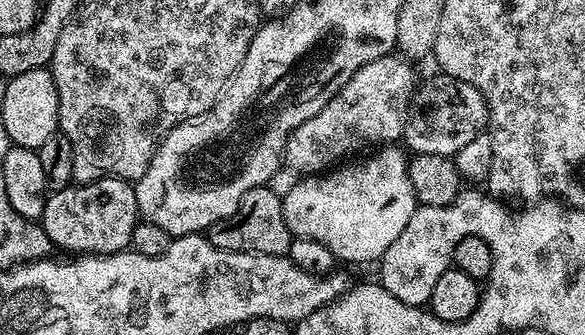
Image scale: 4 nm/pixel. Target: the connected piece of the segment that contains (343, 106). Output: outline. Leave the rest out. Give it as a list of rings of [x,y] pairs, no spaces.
[[[393,53],[362,66],[317,116],[290,134],[283,150],[284,166],[297,175],[320,174],[351,152],[398,142],[419,83],[412,67]]]

